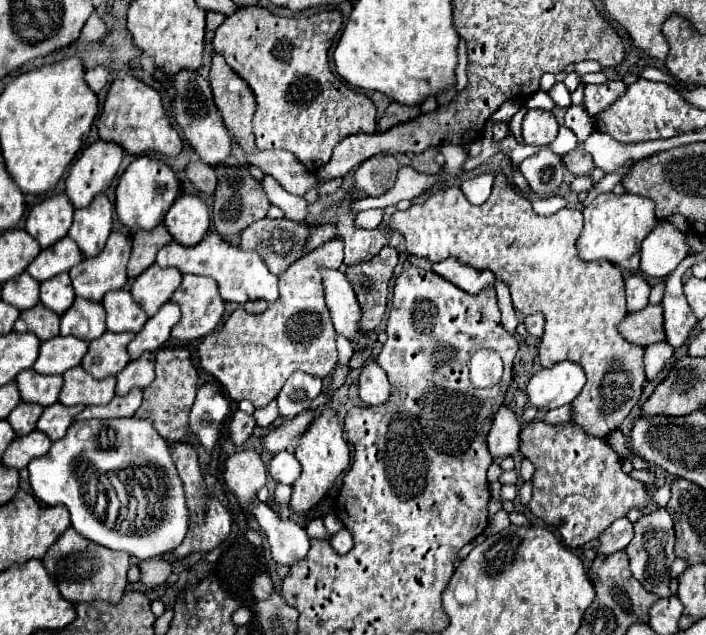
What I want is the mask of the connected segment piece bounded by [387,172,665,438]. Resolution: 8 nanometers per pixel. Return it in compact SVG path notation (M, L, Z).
M495 172L493 192L485 204L481 206L469 204L461 188L451 186L451 188L437 190L421 204L413 204L403 212L395 212L389 218L387 226L393 232L403 234L409 254L425 256L431 262L439 262L449 256L455 256L473 268L479 268L479 270L487 268L499 280L507 282L511 290L513 306L519 312L523 314L541 312L545 316L545 332L539 344L541 366L551 368L557 362L569 360L579 364L587 374L587 384L583 386L581 394L571 402L571 422L581 426L589 436L597 436L597 438L607 438L611 432L619 430L621 422L627 418L631 408L639 402L643 382L647 382L645 364L643 364L643 346L665 340L663 310L659 304L657 306L649 304L639 312L627 314L621 270L607 260L585 262L579 258L575 250L575 240L583 228L581 210L566 208L553 216L539 216L533 212L531 202L523 194L519 194L517 186L511 184L503 172Z

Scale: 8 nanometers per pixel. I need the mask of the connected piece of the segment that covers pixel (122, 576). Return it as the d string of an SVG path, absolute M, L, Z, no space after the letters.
M67 528L61 538L47 550L45 558L41 560L45 570L51 578L55 578L59 592L69 602L91 602L91 600L105 600L105 602L119 602L125 586L127 586L127 568L131 564L131 556L125 552L113 552L105 546L89 542L81 538L73 528Z

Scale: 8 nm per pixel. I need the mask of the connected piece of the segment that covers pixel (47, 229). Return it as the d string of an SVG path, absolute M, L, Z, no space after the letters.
M65 194L45 198L27 216L25 230L39 242L41 248L49 248L61 240L73 222L73 206Z

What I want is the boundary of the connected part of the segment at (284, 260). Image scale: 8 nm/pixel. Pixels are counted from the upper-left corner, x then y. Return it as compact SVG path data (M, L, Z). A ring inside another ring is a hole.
M257 220L241 232L241 250L253 250L273 274L281 274L301 258L309 226L291 220Z

